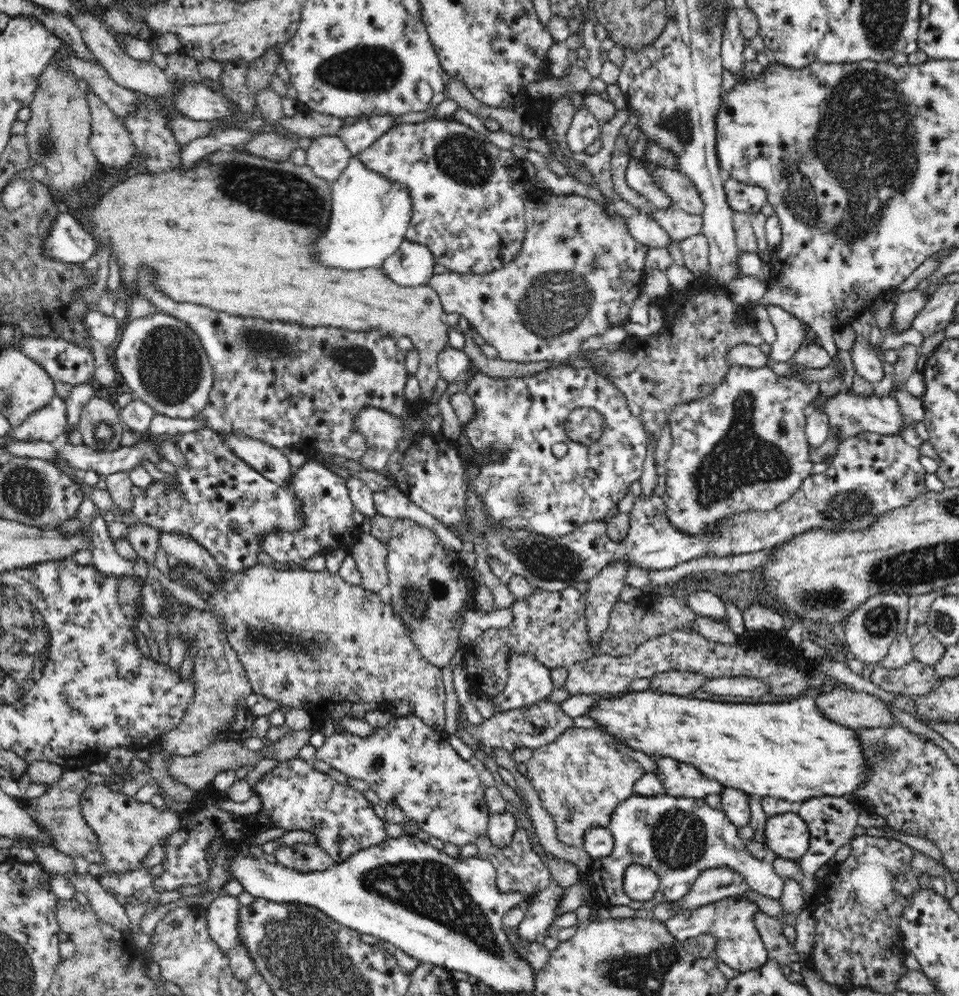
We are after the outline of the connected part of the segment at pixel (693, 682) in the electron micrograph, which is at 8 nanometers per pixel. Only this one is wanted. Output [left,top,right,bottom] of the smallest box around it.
[650,671,709,697]

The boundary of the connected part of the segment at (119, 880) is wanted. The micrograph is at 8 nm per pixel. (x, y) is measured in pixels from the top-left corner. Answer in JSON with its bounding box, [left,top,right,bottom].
[98,867,155,898]

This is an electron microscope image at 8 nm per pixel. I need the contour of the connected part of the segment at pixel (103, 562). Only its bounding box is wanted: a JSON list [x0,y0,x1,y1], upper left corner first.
[89,510,134,576]

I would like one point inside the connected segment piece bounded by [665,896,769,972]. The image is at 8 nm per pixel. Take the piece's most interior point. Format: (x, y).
(731, 921)

